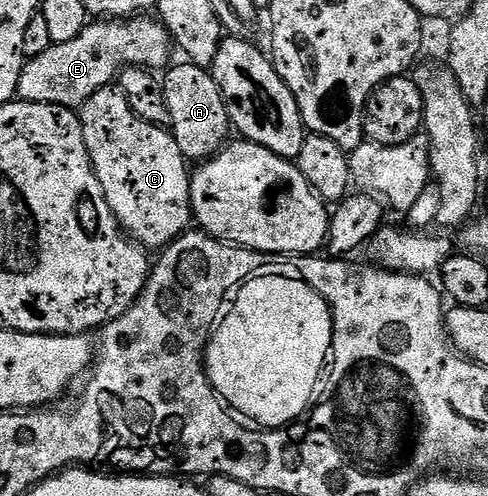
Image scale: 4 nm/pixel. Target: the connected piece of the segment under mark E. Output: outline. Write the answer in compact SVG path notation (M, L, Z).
M132 16L130 18L105 18L88 21L81 36L73 40L56 42L41 56L24 61L23 71L19 73L18 97L25 102L40 102L54 106L82 107L97 91L110 87L118 79L120 69L125 66L146 66L148 68L166 67L172 61L173 39L162 22L151 16Z

